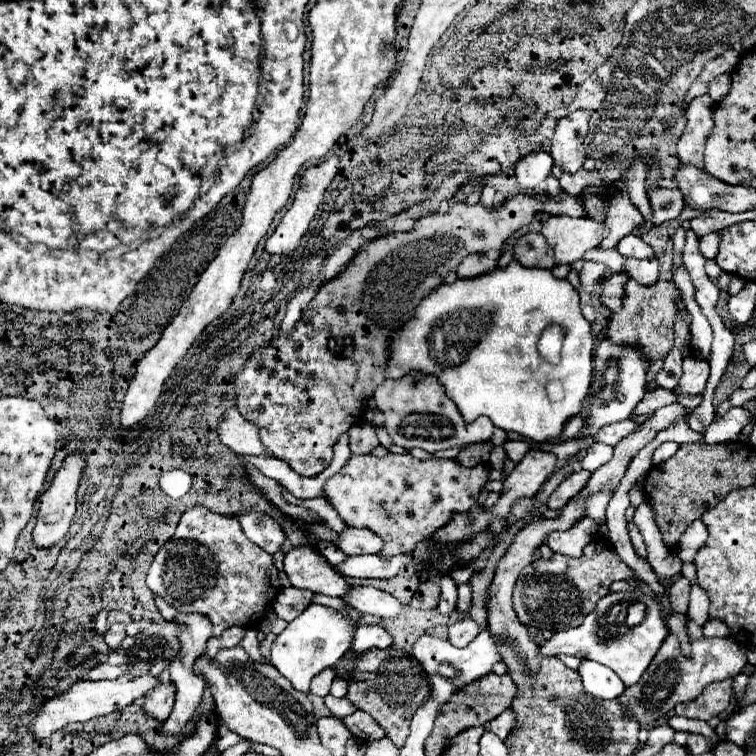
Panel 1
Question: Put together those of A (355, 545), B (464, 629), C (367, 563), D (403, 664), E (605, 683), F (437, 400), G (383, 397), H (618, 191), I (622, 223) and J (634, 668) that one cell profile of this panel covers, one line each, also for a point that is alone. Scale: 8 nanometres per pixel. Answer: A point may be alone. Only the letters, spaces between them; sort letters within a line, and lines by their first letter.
A
B
C
D
E
F G
H I
J

